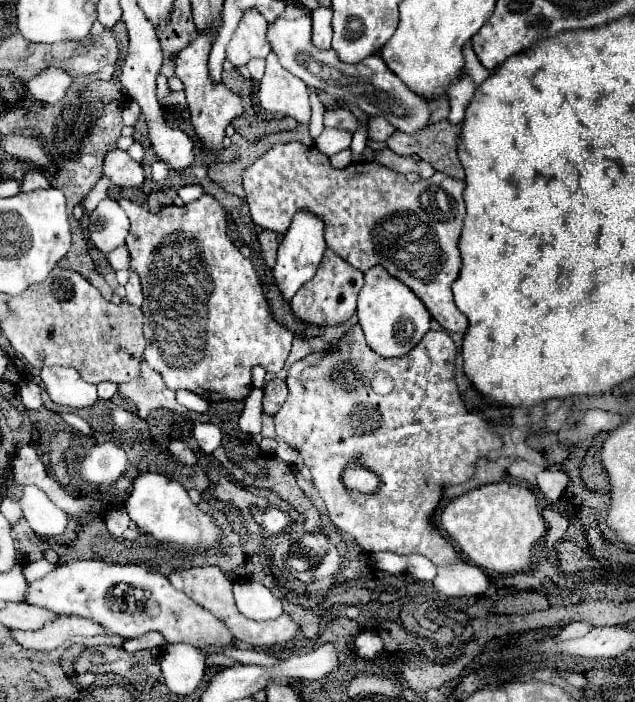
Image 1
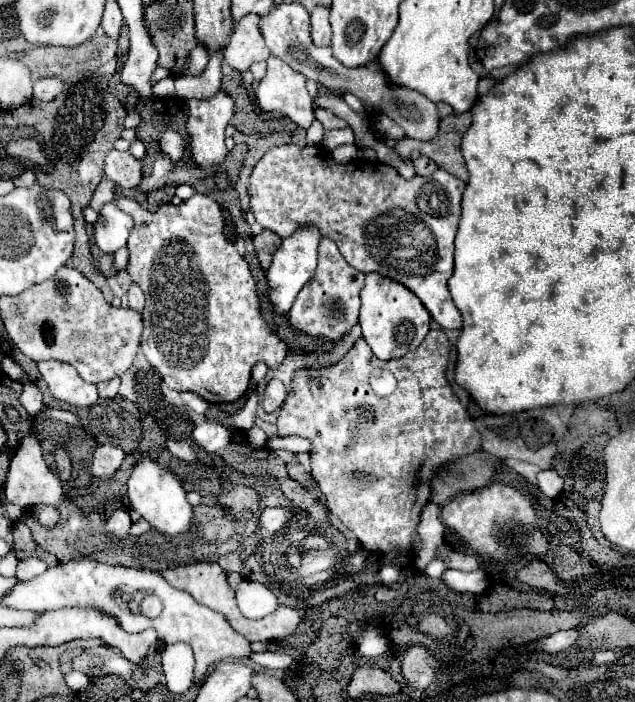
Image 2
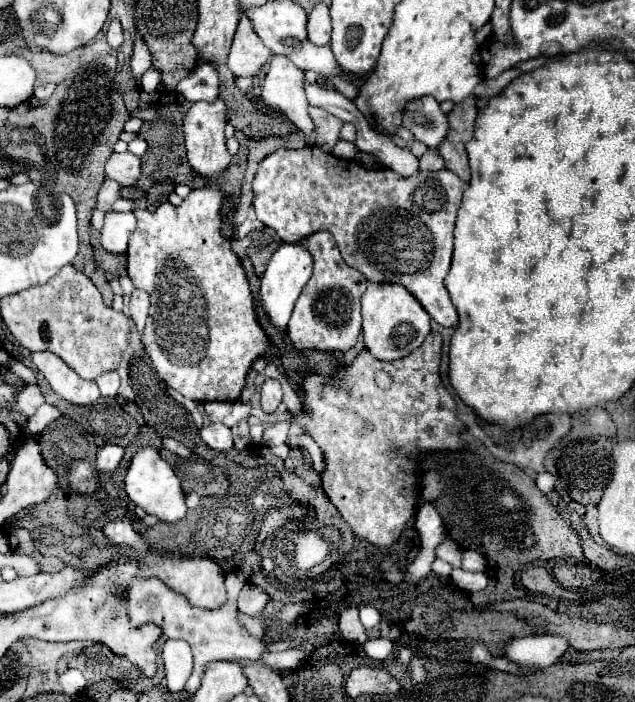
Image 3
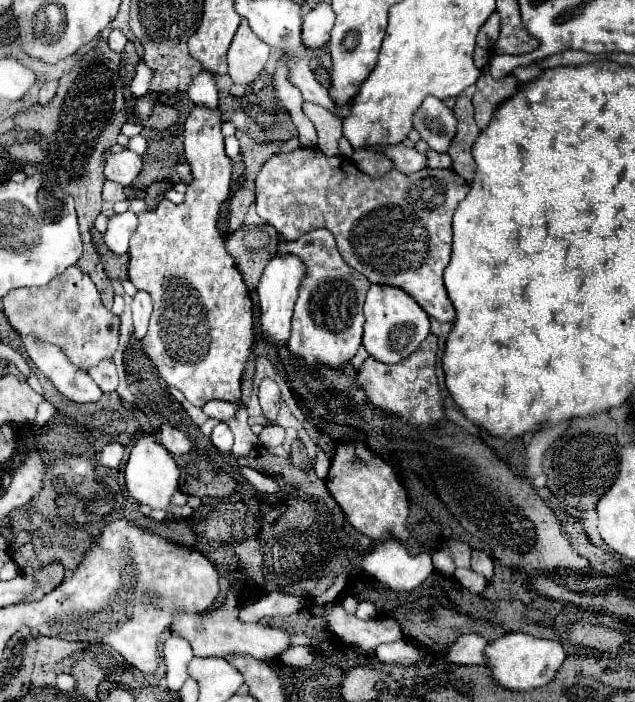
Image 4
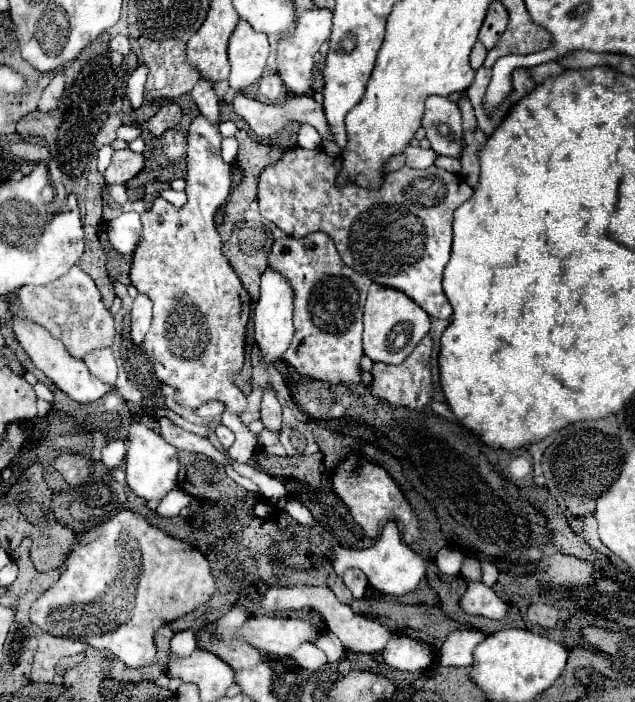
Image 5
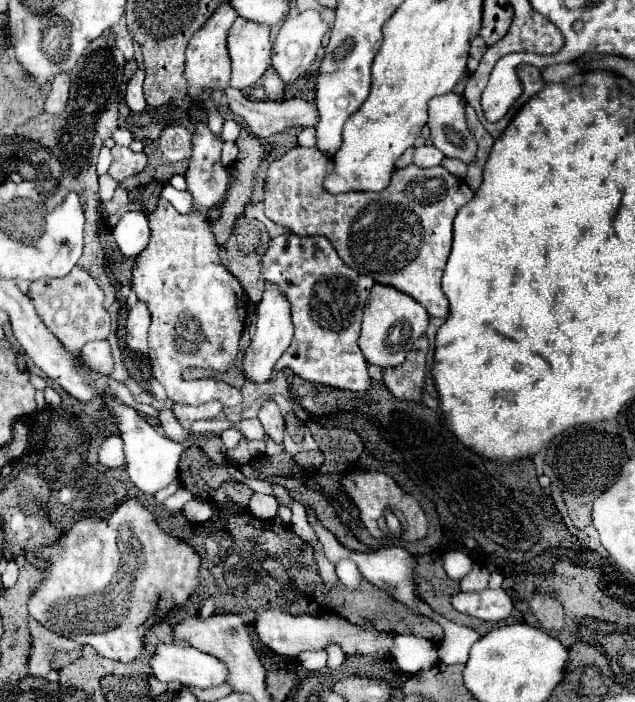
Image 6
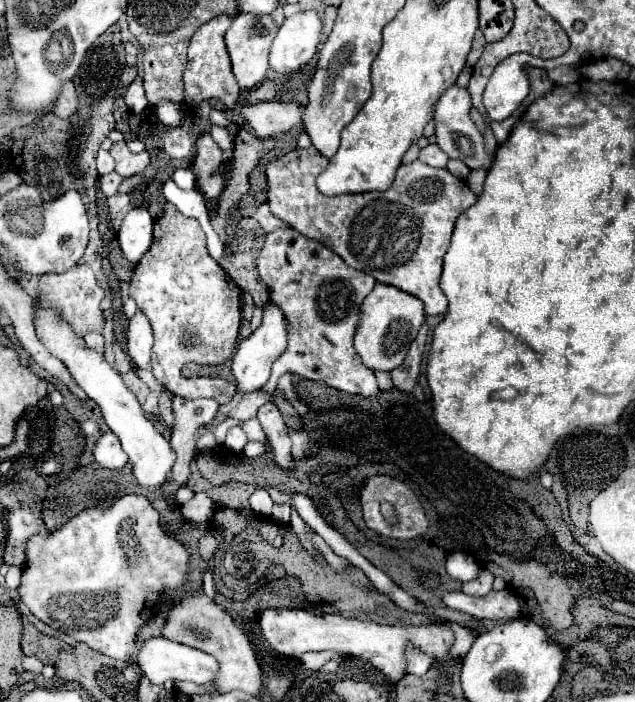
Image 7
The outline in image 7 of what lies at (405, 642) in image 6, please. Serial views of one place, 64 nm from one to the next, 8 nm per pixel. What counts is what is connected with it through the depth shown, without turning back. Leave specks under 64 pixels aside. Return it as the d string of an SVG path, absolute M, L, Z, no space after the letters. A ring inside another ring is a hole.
M410 648L408 652L408 662L406 662L406 672L408 674L416 674L416 676L424 676L430 668L430 656L426 656L422 650L418 648Z

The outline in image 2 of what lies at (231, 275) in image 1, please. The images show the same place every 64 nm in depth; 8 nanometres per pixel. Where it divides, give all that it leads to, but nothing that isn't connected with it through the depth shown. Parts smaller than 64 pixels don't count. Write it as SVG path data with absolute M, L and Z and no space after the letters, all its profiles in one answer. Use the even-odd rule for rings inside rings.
M194 194L178 208L174 206L174 214L170 216L158 216L158 210L149 212L126 197L119 197L116 206L134 218L134 230L128 238L128 274L146 294L146 306L142 312L142 352L146 360L172 390L194 392L210 404L242 398L250 388L252 366L264 362L268 368L278 368L288 354L288 346L264 320L256 280L248 262L224 236L224 214L220 204L204 194ZM166 244L170 250L162 250Z

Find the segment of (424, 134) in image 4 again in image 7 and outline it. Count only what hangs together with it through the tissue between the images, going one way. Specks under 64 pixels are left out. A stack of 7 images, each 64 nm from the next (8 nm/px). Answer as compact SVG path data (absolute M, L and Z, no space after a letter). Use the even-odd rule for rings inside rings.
M454 84L454 88L448 88L448 92L442 94L442 98L434 106L436 144L448 154L448 158L458 158L468 168L490 168L492 156L488 156L484 152L482 136L480 136L480 132L476 130L476 126L472 124L472 120L468 116L470 108L472 108L472 102L470 102L470 96L468 96L466 88L460 88L460 86Z

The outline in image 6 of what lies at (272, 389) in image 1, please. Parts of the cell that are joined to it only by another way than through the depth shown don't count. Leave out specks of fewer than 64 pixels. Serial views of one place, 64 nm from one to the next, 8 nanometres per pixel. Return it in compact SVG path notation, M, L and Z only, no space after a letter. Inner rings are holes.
M272 398L262 404L262 408L258 412L258 420L264 426L266 436L270 436L274 442L282 442L284 420L282 420L282 414L280 414L280 406Z

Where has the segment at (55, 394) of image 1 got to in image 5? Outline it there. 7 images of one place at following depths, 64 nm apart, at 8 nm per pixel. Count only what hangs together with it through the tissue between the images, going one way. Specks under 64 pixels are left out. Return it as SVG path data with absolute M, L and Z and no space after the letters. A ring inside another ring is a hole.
M14 316L14 334L16 334L20 346L26 350L26 354L28 354L28 356L32 358L32 362L36 364L36 368L42 370L42 372L44 372L66 396L70 396L72 400L86 404L86 402L94 402L94 400L102 398L106 392L114 390L112 386L106 386L106 384L102 384L100 380L96 380L96 378L88 372L88 368L86 368L86 364L84 364L82 360L76 360L76 358L68 356L64 344L60 344L60 340L48 336L48 332L44 332L40 326L30 324L30 322L24 322L24 320L20 320L20 318Z

